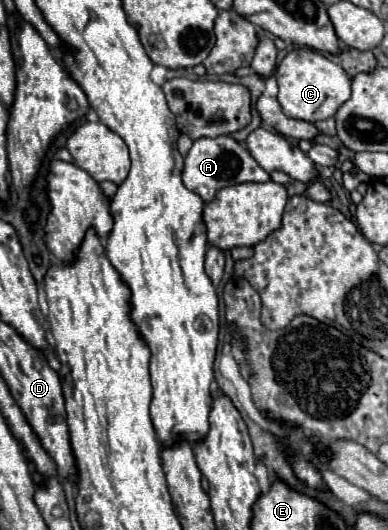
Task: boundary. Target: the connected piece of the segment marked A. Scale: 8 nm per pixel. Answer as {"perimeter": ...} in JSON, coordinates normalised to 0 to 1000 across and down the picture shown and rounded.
{"perimeter":[[[567,255],[567,258],[521,258],[521,262],[505,262],[500,274],[490,277],[479,300],[474,300],[474,326],[469,326],[469,338],[474,338],[474,349],[510,364],[526,383],[541,383],[557,368],[562,357],[572,353],[593,353],[593,349],[613,349],[613,345],[680,345],[680,342],[696,342],[696,330],[649,300],[649,292],[639,289],[639,281],[603,266],[598,258],[588,255]]]}

